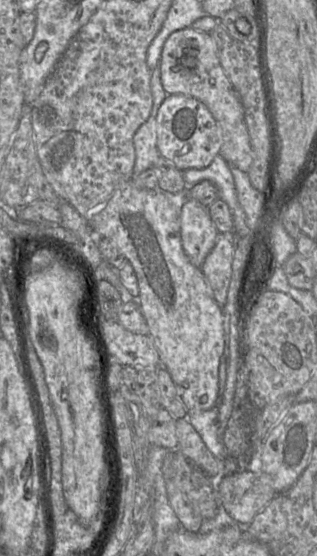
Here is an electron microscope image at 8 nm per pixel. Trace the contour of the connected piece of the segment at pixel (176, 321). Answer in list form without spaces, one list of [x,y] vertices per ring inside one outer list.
[[[132,181],[119,186],[105,207],[88,222],[97,238],[110,241],[132,265],[139,286],[136,301],[159,354],[160,364],[168,371],[177,392],[190,410],[209,410],[221,399],[219,387],[219,366],[225,352],[225,331],[223,310],[217,304],[213,293],[200,268],[195,267],[186,256],[181,243],[180,214],[187,199],[187,191],[169,193],[157,189],[137,188]]]

